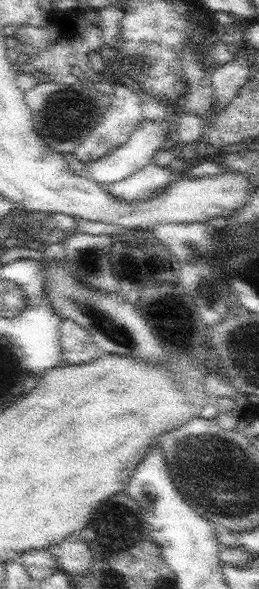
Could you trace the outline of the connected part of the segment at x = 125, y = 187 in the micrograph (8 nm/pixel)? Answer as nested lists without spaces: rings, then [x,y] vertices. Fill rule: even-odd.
[[[151,162],[131,177],[107,185],[107,190],[127,203],[142,202],[165,192],[173,183],[173,173],[173,165],[161,166]]]

